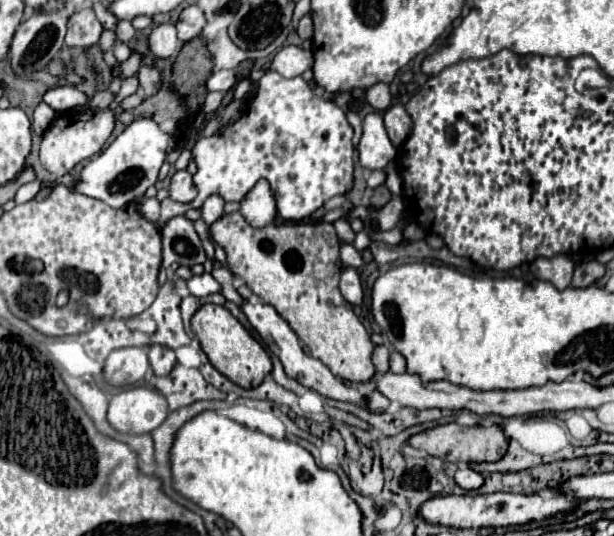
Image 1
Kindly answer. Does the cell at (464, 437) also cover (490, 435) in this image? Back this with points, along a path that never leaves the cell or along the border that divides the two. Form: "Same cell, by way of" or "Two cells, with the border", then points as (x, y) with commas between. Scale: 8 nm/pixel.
Same cell, by way of (477, 442)

